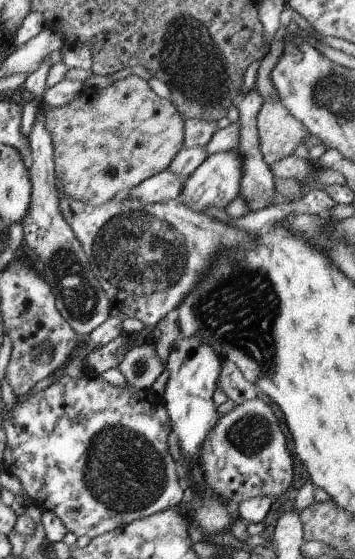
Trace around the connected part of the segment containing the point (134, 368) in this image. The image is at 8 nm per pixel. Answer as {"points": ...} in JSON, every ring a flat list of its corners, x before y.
{"points":[[142,343,129,349,118,363,127,385,144,390,161,375,165,368,155,351,154,344]]}

